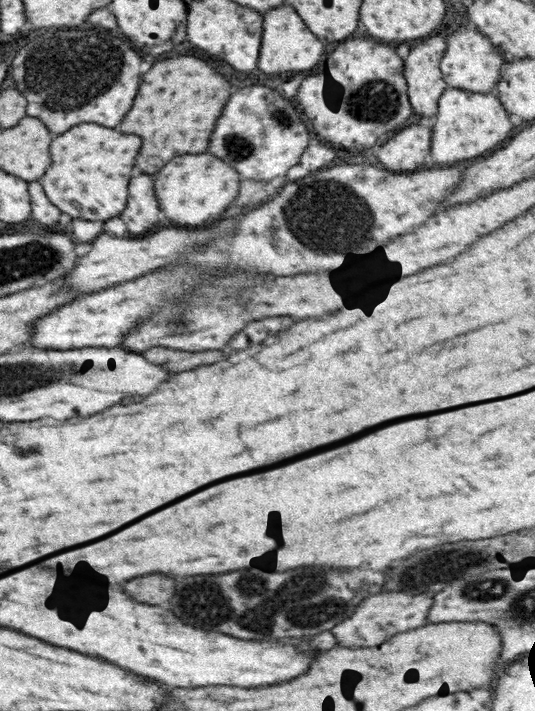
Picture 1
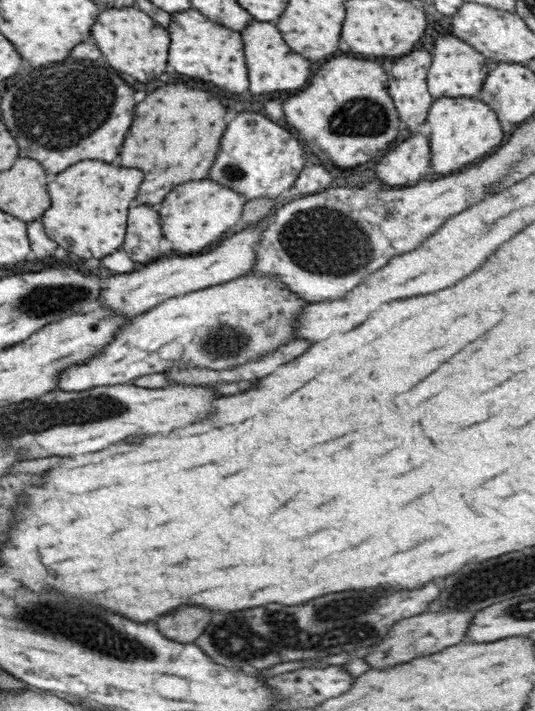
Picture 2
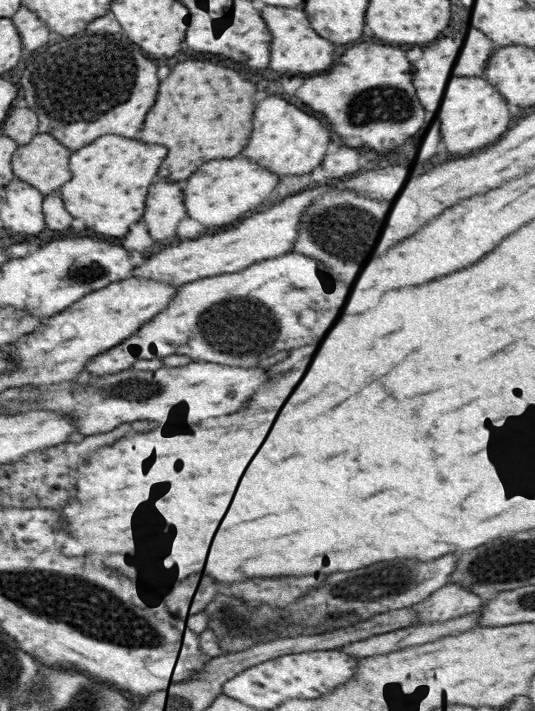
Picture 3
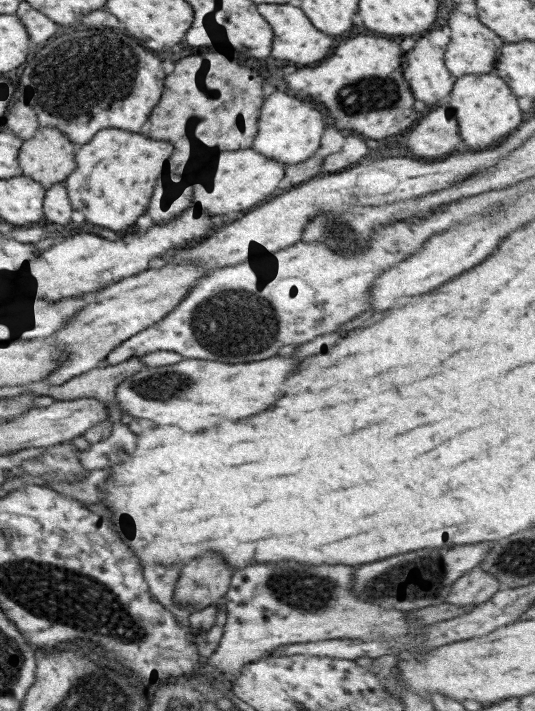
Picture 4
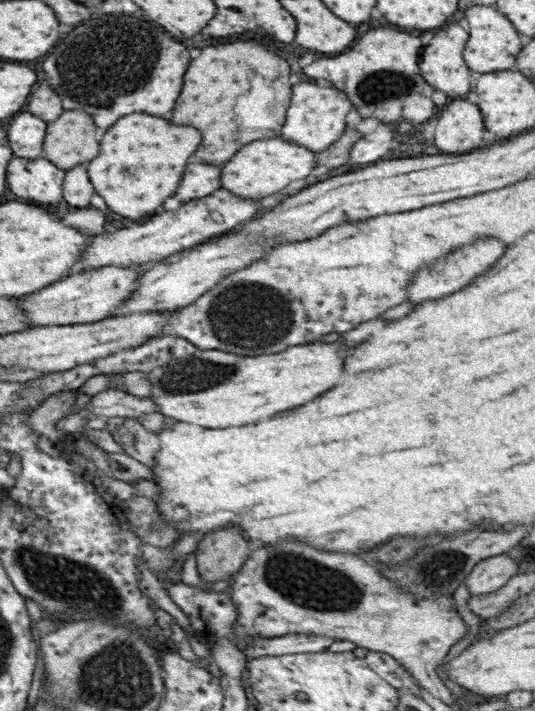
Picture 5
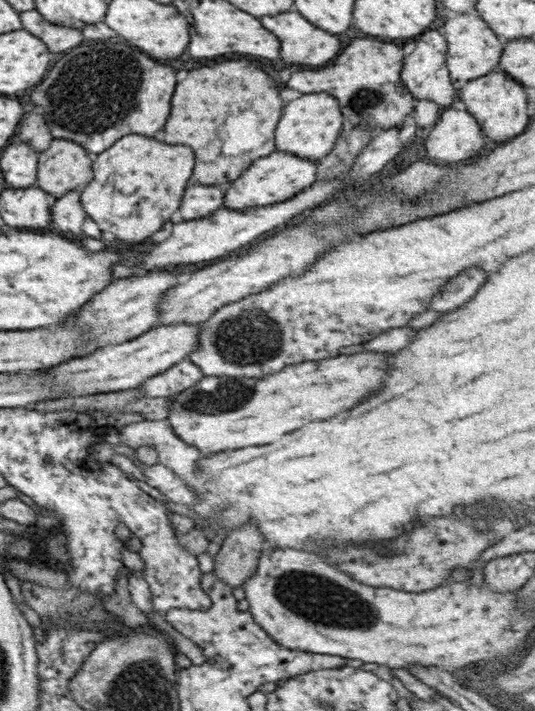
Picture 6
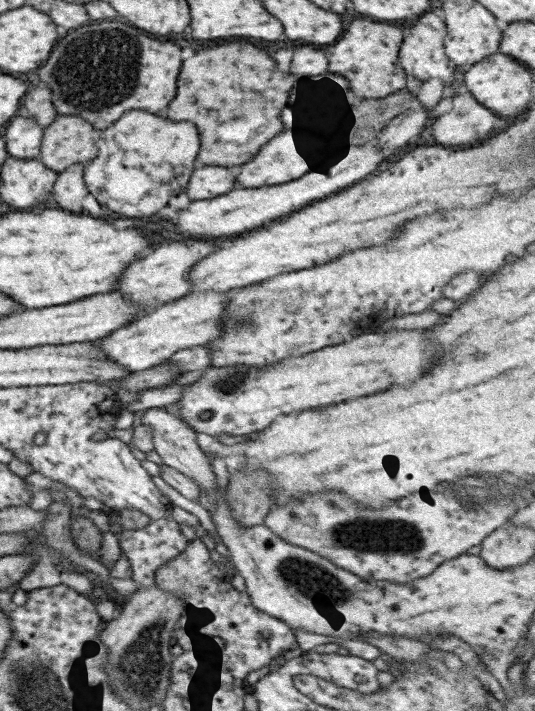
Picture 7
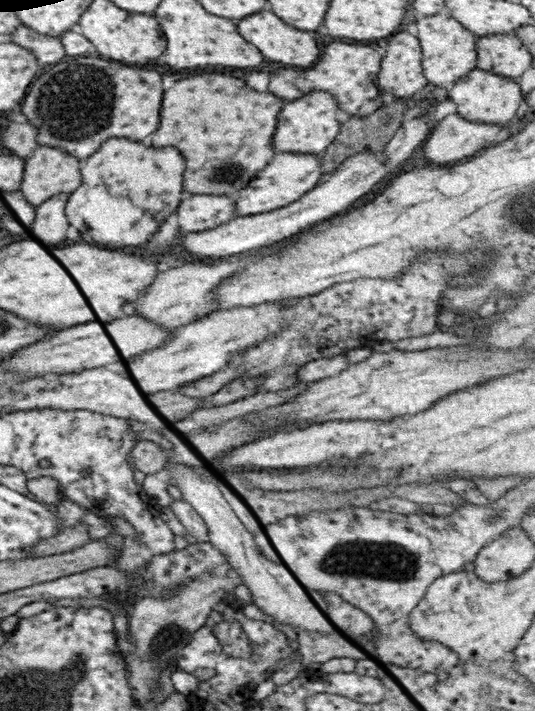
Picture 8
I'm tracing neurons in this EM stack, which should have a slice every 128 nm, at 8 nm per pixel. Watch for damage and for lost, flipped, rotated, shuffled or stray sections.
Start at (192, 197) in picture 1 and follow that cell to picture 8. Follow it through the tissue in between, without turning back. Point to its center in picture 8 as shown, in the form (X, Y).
(289, 177)

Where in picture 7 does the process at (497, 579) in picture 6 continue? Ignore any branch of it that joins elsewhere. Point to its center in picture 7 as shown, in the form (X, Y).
(510, 546)

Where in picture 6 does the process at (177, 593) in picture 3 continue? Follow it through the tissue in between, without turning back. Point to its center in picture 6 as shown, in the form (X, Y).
(235, 561)

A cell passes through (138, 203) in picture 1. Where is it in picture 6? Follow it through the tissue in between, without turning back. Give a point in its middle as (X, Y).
(199, 201)

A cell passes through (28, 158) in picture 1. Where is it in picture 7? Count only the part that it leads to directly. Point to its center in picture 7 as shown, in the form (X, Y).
(68, 140)

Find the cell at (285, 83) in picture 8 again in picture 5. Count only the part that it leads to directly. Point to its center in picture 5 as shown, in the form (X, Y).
(380, 75)

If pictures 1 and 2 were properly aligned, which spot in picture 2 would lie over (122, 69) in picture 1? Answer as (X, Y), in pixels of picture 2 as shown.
(108, 109)

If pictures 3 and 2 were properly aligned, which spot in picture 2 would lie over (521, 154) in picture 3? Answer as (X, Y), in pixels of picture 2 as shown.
(516, 163)

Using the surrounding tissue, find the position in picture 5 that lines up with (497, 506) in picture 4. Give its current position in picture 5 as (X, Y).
(503, 507)

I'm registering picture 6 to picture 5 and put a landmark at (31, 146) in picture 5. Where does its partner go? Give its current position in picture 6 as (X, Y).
(17, 180)

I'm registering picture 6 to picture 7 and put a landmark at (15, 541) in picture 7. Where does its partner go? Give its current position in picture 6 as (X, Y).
(25, 562)

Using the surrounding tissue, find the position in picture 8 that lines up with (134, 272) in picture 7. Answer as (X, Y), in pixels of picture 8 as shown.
(113, 307)

